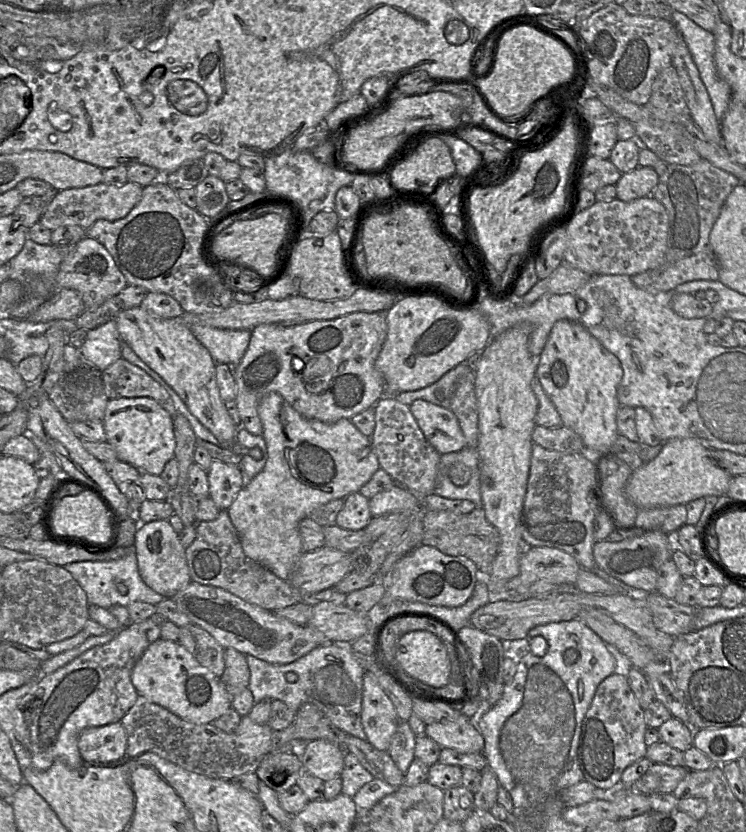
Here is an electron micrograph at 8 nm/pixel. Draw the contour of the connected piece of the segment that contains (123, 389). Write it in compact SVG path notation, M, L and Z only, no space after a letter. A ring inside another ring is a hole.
M123 357L101 372L109 399L121 397L150 397L171 416L178 413L168 392L143 369Z

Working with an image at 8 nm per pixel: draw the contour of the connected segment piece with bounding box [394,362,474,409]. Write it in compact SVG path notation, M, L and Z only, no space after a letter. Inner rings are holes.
M466 362L460 363L435 383L415 391L396 394L397 401L410 406L415 400L422 399L438 406L450 409L452 397L468 372L474 372Z

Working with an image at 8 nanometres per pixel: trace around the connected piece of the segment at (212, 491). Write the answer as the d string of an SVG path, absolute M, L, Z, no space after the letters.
M213 459L207 471L209 497L220 510L227 510L243 488L239 467Z

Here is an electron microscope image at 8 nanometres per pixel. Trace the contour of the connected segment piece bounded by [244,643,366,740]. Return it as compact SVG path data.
M328 643L318 646L288 664L272 664L250 654L244 655L250 670L248 689L254 702L281 700L295 713L305 703L314 704L332 724L358 739L366 740L361 713L364 668L351 644Z

